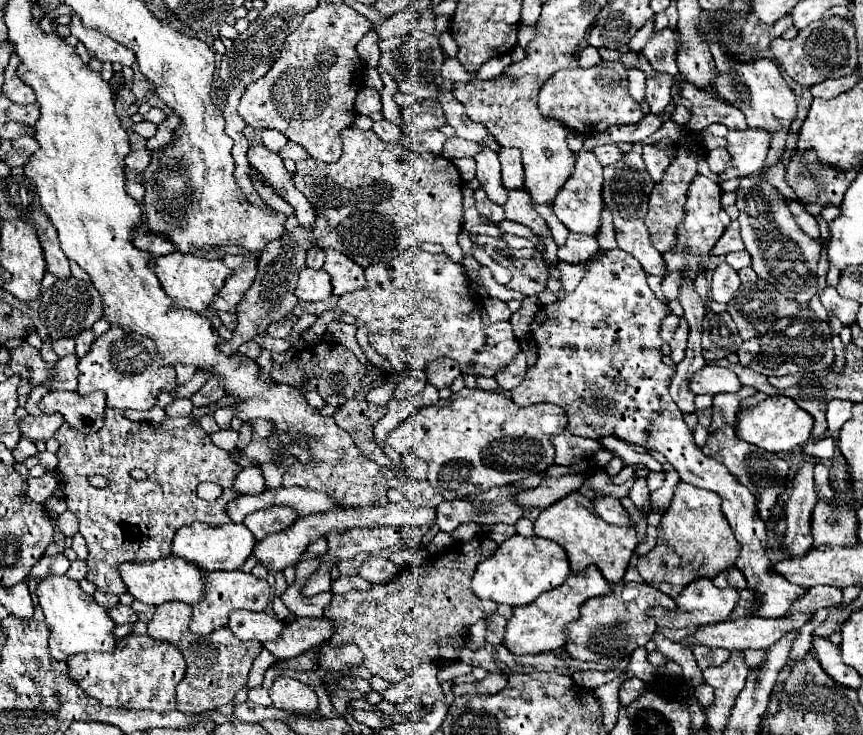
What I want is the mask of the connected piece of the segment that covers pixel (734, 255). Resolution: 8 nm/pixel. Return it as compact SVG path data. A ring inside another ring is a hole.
M741 250L741 252L731 252L725 256L725 262L735 268L735 270L741 270L745 266L751 266L751 256L747 250Z

